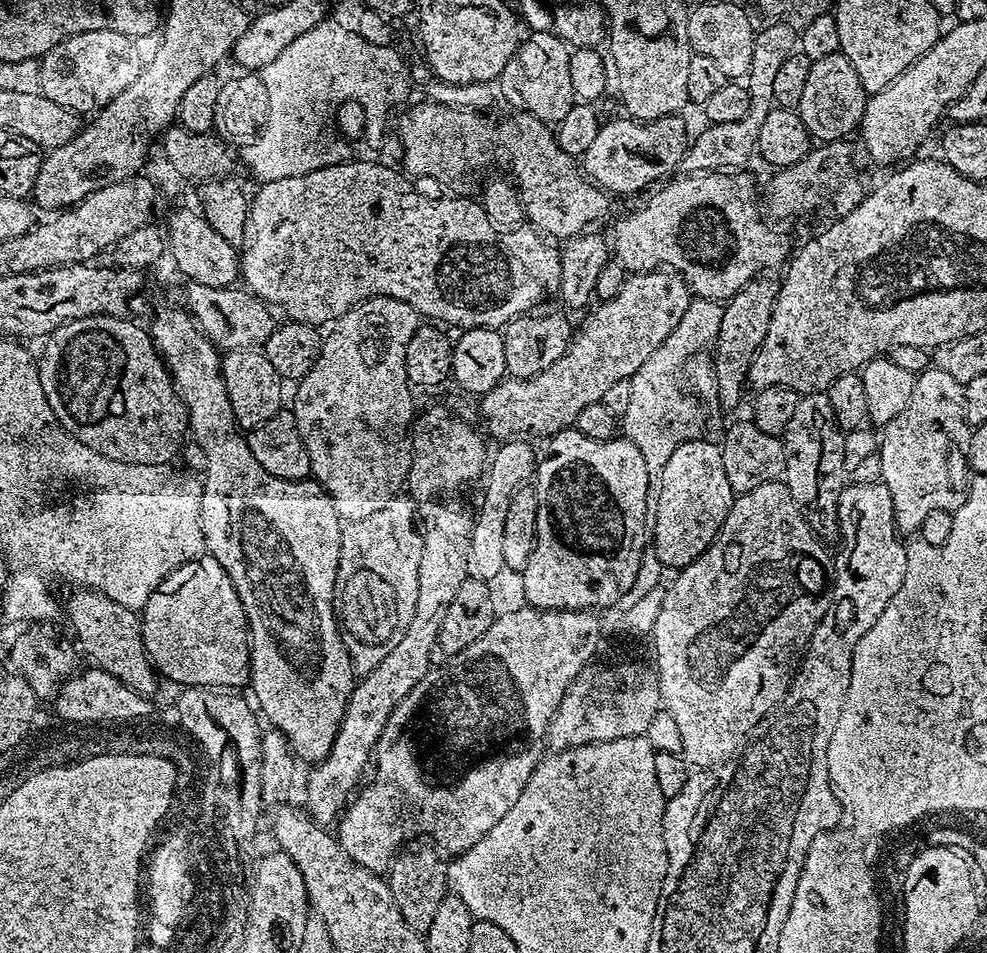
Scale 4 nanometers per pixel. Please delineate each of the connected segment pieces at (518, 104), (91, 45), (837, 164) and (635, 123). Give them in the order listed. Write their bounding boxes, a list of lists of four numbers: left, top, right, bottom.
[[496,31,576,124],[39,30,142,112],[767,140,866,217],[582,114,690,196]]

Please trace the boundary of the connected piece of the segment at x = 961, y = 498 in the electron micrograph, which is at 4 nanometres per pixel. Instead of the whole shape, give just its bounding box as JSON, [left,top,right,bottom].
[878,366,970,533]

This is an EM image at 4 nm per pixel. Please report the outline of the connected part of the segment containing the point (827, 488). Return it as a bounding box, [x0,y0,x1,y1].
[782,392,846,534]

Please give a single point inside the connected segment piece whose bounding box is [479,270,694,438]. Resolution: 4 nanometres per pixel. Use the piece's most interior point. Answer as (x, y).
(611, 342)

